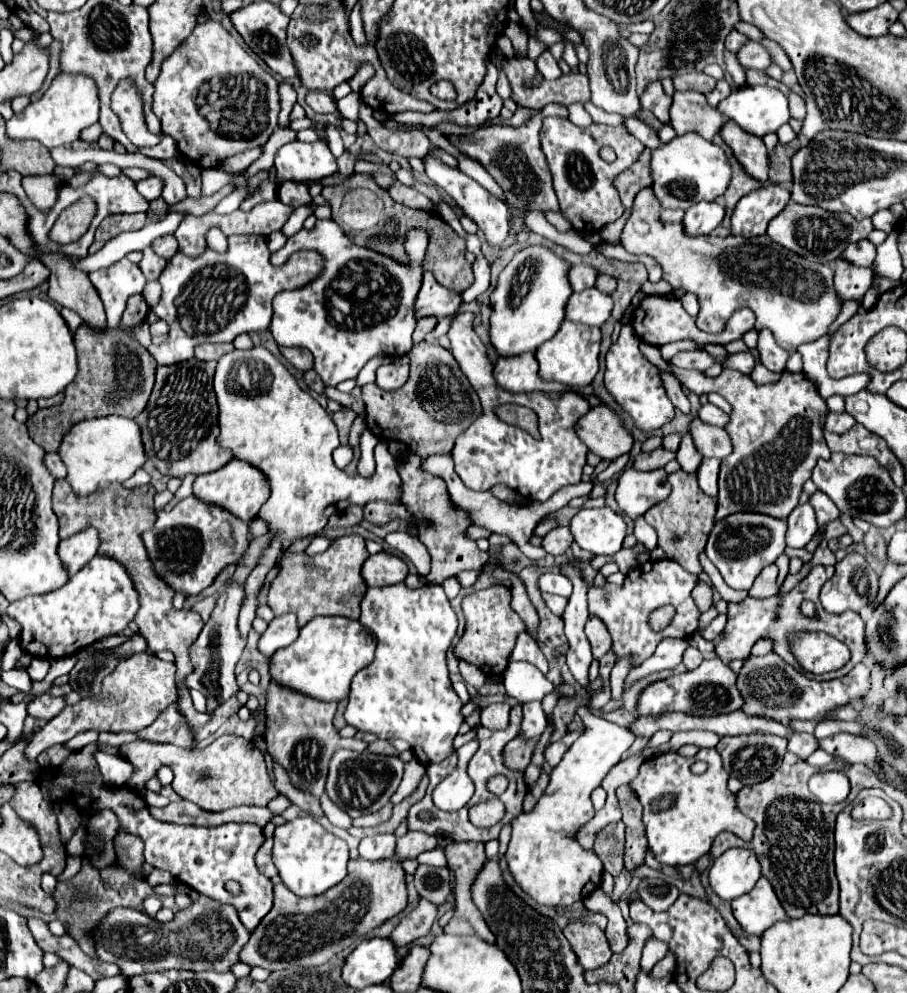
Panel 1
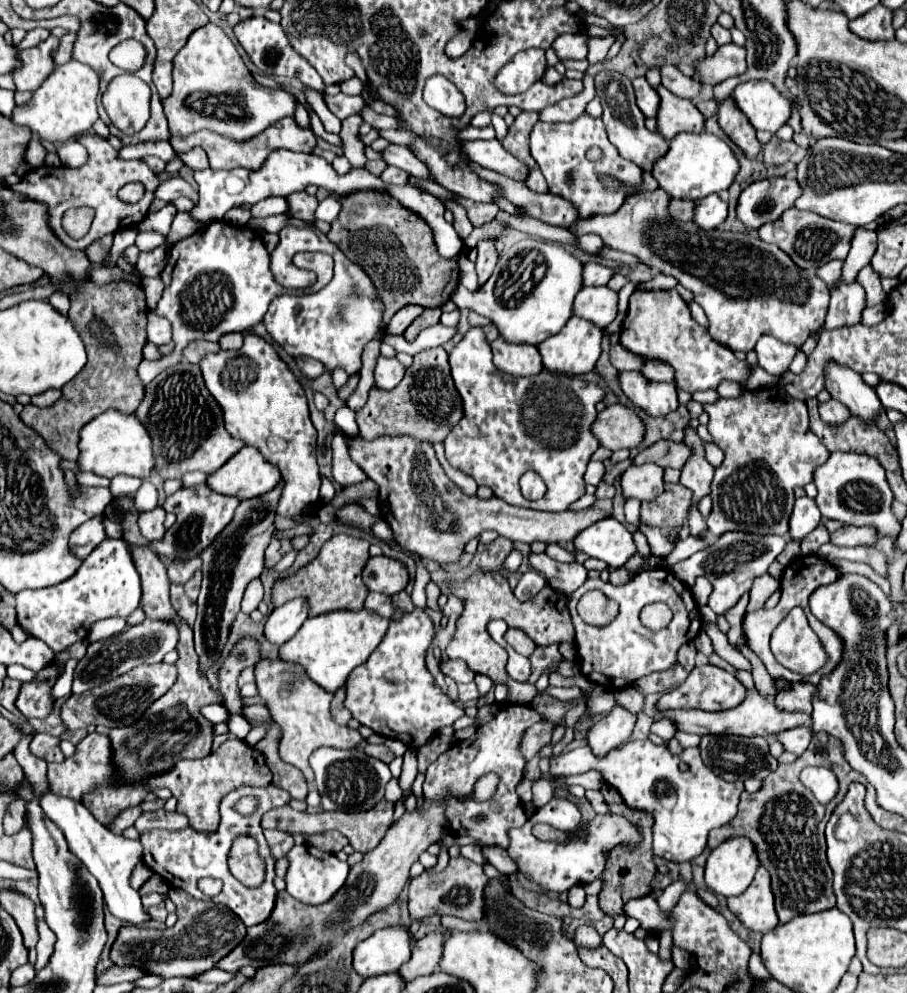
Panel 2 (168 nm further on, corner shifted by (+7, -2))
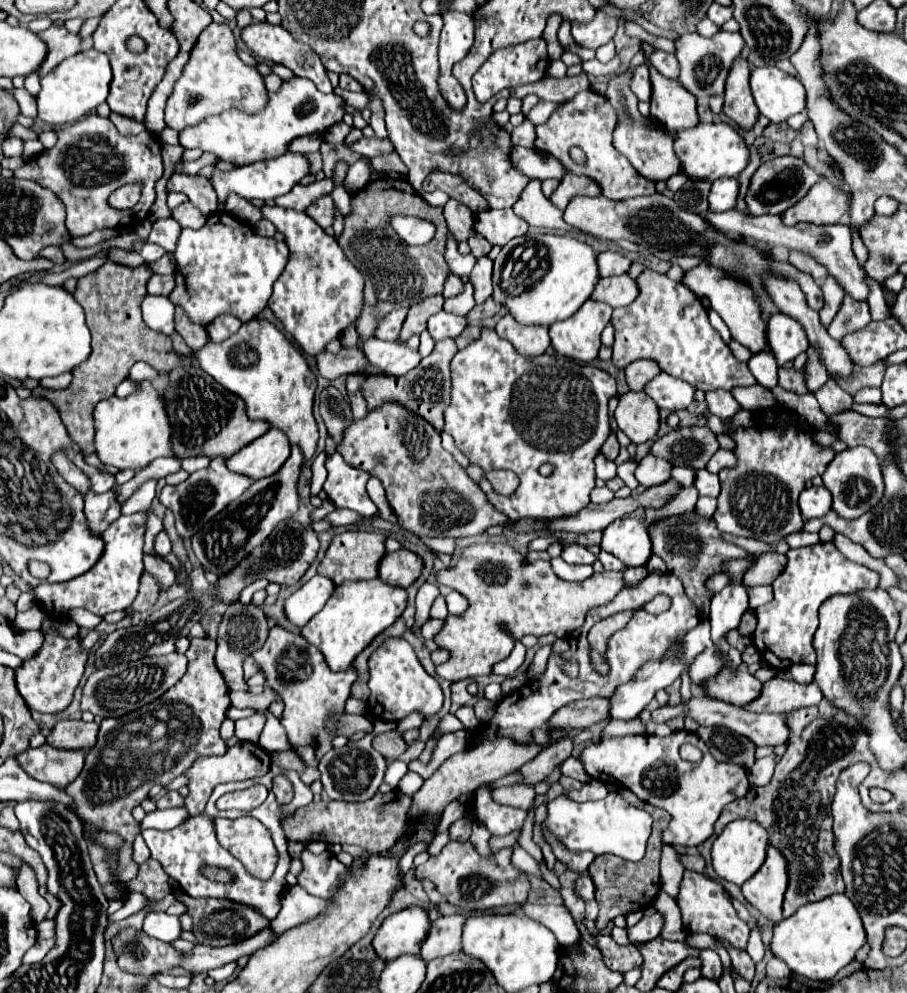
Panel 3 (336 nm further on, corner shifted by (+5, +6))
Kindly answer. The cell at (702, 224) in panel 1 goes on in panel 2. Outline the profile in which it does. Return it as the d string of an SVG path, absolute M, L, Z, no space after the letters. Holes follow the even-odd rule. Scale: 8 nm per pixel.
M713 193L709 197L703 197L695 209L695 223L701 229L715 229L727 219L727 201Z

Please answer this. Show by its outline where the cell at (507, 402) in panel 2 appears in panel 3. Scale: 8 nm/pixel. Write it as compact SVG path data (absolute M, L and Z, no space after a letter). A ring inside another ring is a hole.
M483 327L479 339L455 353L451 361L451 379L453 391L451 405L445 409L445 433L449 433L455 439L455 447L485 473L493 469L511 469L521 481L515 493L507 497L495 493L487 477L479 481L479 487L499 511L513 521L517 517L561 519L575 515L589 503L589 493L595 487L593 459L611 433L607 401L617 391L615 379L609 373L593 365L581 365L579 361L549 353L533 359L519 357L509 341L499 339L493 329ZM543 463L553 465L553 471L547 477L539 475L537 471Z

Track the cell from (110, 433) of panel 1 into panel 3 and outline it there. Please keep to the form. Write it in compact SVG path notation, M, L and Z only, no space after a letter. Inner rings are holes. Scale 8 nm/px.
M141 381L139 393L133 393L129 397L107 397L99 401L95 407L95 453L99 455L101 463L109 469L121 471L121 469L145 469L153 459L157 457L171 457L171 427L163 409L161 393L151 387L151 381Z

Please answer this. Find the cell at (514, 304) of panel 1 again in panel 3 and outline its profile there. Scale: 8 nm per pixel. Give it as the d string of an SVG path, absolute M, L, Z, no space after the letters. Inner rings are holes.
M539 233L523 235L511 239L497 255L493 267L493 301L509 309L515 321L521 325L553 325L555 321L569 319L593 293L593 287L599 279L597 273L597 253L587 245L569 235Z

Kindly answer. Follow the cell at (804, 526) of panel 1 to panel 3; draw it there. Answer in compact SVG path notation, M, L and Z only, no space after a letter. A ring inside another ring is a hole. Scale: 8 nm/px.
M809 487L799 495L803 519L819 519L831 511L831 493L827 487Z

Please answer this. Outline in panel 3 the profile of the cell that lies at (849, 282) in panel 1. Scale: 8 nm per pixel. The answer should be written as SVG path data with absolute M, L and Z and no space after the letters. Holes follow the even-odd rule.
M845 297L841 303L839 313L829 325L829 335L833 339L841 339L847 333L853 333L857 329L863 329L871 321L869 305L865 301L851 301L851 297Z

